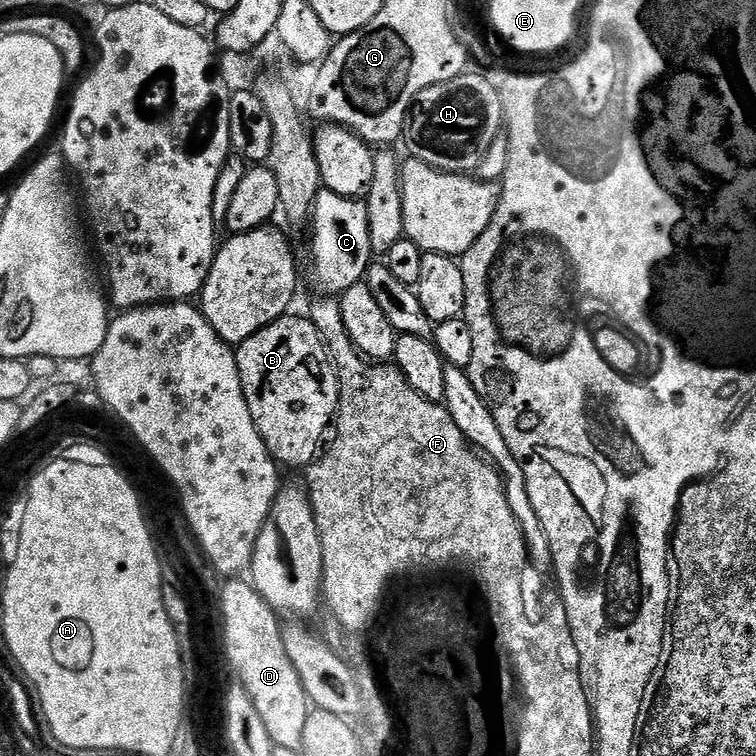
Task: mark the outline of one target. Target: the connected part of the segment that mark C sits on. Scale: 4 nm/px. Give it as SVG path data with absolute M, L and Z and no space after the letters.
M322 190L314 202L310 213L310 229L312 228L312 256L316 261L312 264L312 272L316 275L316 284L324 294L339 294L350 286L361 283L365 279L368 267L373 263L374 255L370 244L367 206L363 199L354 196L343 196Z

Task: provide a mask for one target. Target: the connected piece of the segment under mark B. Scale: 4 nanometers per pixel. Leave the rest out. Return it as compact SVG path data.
M292 315L279 316L246 338L235 354L246 406L250 406L250 418L254 418L268 453L277 465L304 470L317 459L316 447L340 406L340 379L311 319Z

